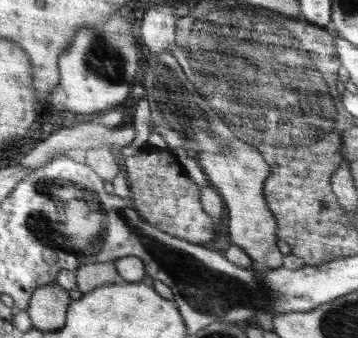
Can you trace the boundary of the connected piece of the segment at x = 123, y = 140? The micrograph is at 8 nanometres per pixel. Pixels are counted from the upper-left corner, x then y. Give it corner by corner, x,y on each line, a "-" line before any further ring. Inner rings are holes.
80,123
69,128
59,128
42,141
37,141
35,148
27,152
18,165
28,169
37,169
53,159
55,155
70,149
95,149
105,147
120,150
135,140
135,134
117,134
114,128
101,123

